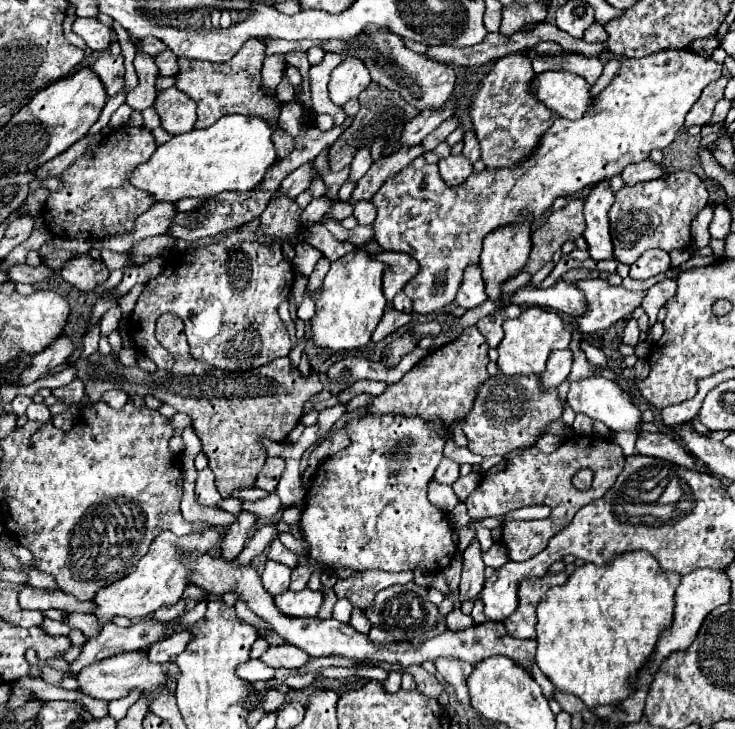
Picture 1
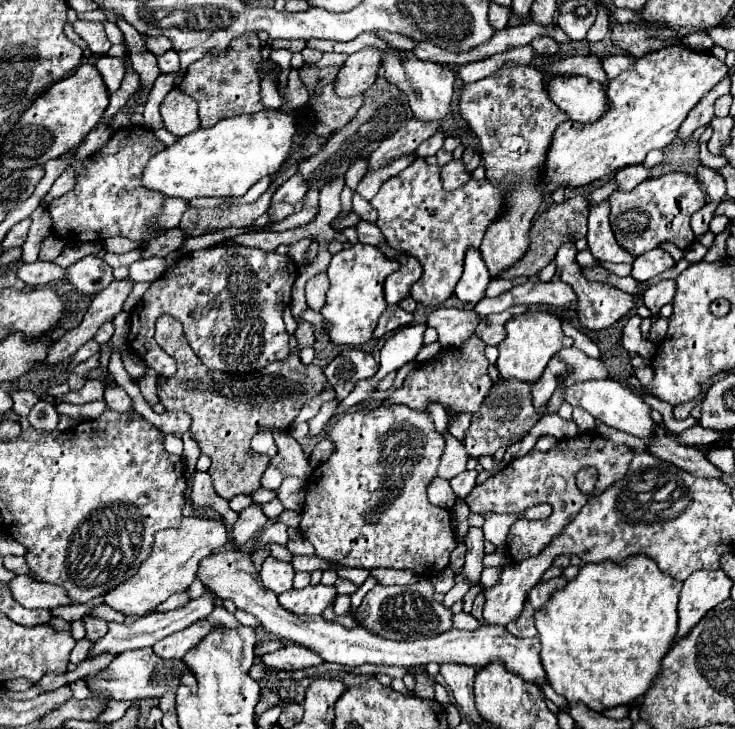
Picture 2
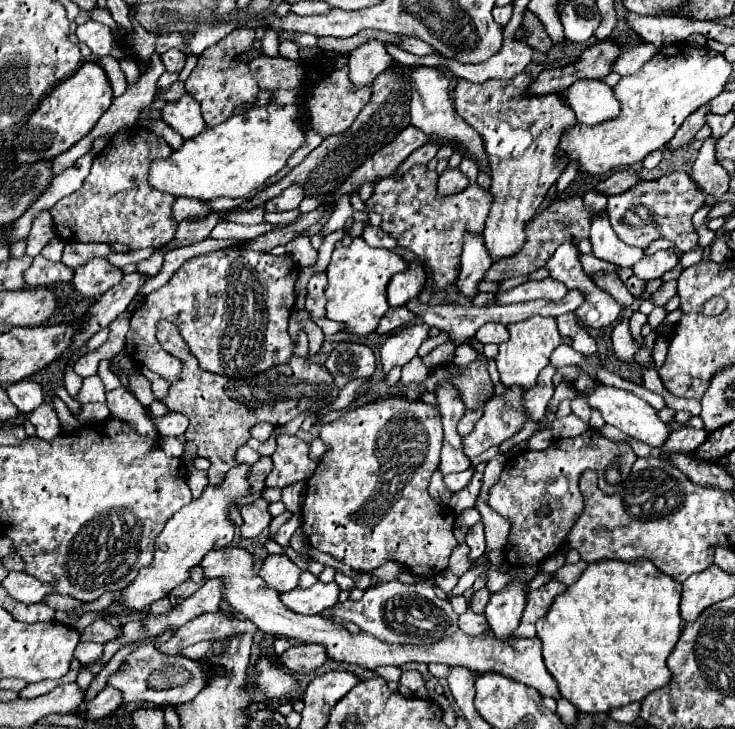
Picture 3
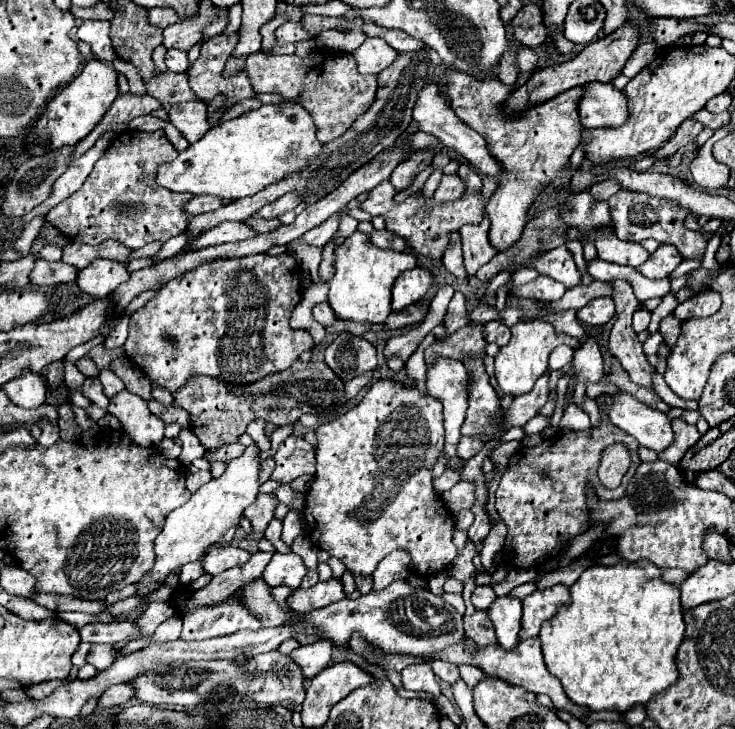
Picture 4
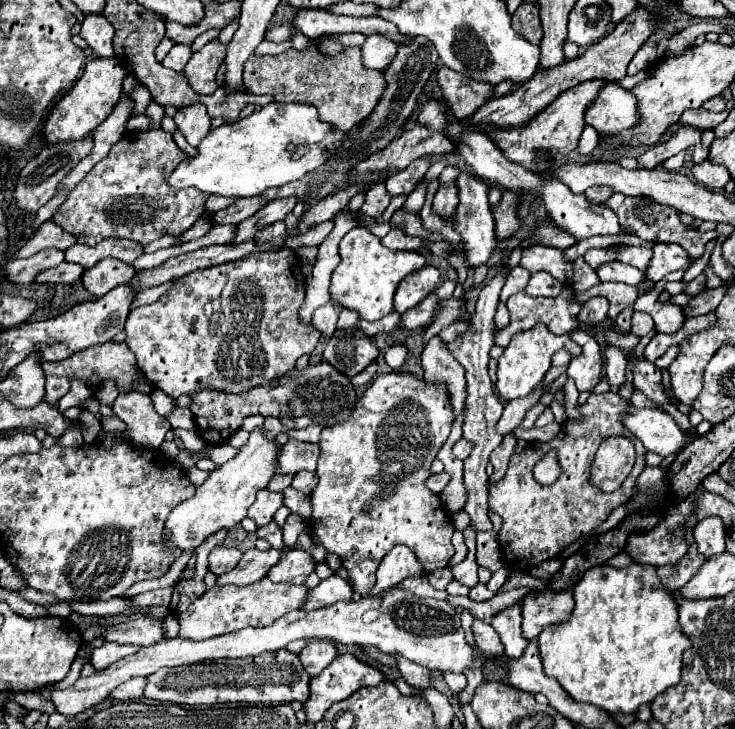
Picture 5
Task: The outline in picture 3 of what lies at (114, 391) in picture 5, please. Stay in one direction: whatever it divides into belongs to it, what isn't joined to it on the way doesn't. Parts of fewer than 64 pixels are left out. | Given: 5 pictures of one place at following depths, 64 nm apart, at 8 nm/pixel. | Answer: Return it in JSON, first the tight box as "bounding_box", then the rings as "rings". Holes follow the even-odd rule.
{"bounding_box":[98,360,122,391],"rings":[[[102,360],[99,363],[98,373],[102,382],[104,383],[104,387],[106,391],[114,390],[114,388],[122,387],[122,384],[119,378],[110,370],[110,361]]]}

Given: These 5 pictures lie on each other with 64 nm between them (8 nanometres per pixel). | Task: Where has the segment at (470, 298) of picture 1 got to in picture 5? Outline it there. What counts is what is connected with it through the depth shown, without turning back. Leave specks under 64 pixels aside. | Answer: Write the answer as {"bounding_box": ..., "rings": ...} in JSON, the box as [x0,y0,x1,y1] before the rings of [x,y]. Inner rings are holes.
{"bounding_box":[456,172,496,268],"rings":[[[460,172],[456,184],[458,184],[458,190],[460,190],[456,232],[464,240],[464,254],[466,254],[468,266],[476,268],[480,264],[486,264],[488,258],[492,256],[494,248],[496,248],[494,220],[492,220],[492,212],[490,212],[490,204],[488,204],[488,184],[478,180],[478,178],[474,178],[470,172]]]}

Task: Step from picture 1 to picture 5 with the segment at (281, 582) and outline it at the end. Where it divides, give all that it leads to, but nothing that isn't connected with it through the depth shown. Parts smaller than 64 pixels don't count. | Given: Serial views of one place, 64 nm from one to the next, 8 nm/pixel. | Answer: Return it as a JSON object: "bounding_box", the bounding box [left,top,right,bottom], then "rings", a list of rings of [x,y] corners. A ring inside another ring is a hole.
{"bounding_box":[266,548,316,586],"rings":[[[292,548],[280,556],[280,560],[268,570],[266,576],[272,582],[286,582],[286,584],[300,586],[310,576],[314,566],[316,566],[316,562],[312,560],[312,556],[308,552]]]}

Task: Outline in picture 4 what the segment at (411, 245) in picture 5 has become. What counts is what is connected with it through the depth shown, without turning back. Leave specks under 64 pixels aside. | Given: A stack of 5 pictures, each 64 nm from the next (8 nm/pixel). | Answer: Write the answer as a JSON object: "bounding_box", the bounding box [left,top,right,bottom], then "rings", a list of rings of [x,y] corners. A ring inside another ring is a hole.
{"bounding_box":[368,230,408,250],"rings":[[[372,230],[368,236],[372,236],[372,242],[376,242],[376,246],[380,248],[390,248],[390,250],[404,250],[408,244],[404,244],[404,240],[400,240],[400,236],[388,232],[388,230]]]}

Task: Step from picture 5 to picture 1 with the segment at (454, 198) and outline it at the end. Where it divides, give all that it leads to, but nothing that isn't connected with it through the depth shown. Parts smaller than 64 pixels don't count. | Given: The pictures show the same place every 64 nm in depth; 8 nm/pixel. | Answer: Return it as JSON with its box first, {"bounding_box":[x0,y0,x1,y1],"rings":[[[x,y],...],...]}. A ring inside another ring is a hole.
{"bounding_box":[438,154,472,184],"rings":[[[458,154],[458,156],[448,156],[444,160],[438,162],[440,166],[440,176],[446,184],[462,184],[470,174],[472,174],[472,164],[466,156]]]}

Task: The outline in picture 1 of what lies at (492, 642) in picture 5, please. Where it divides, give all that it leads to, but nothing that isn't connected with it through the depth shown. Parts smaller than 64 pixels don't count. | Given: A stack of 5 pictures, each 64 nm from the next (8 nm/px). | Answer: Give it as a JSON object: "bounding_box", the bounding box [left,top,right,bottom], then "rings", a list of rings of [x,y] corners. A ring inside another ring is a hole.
{"bounding_box":[446,608,472,630],"rings":[[[456,608],[446,616],[446,626],[448,626],[448,630],[464,630],[464,628],[472,626],[472,618],[462,614],[462,610]]]}

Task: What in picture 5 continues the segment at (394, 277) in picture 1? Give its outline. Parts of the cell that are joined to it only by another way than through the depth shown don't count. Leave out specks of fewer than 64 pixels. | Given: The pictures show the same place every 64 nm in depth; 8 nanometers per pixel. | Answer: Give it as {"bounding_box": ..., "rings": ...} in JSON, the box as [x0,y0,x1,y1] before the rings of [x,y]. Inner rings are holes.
{"bounding_box":[394,266,440,314],"rings":[[[424,266],[418,272],[412,272],[396,288],[394,310],[398,314],[402,314],[408,308],[416,306],[420,300],[424,300],[424,296],[428,296],[430,292],[436,290],[438,282],[440,282],[440,272],[432,266]]]}

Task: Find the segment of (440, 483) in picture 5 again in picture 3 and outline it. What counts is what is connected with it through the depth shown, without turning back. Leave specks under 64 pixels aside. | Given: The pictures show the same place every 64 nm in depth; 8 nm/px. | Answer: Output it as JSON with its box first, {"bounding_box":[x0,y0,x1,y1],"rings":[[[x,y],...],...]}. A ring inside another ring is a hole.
{"bounding_box":[444,468,474,492],"rings":[[[468,468],[466,472],[460,472],[460,474],[448,474],[448,476],[444,478],[444,482],[446,482],[446,486],[448,486],[452,492],[460,492],[460,490],[464,490],[464,488],[470,484],[472,474],[474,474],[474,468]]]}

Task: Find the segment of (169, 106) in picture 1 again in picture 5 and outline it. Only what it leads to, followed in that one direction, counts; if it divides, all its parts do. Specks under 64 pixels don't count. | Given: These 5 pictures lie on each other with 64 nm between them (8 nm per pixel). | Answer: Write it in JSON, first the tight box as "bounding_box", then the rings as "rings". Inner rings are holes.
{"bounding_box":[174,102,210,146],"rings":[[[200,102],[178,108],[178,112],[174,114],[174,122],[192,146],[200,144],[200,140],[210,132],[210,116],[206,112],[206,106]]]}

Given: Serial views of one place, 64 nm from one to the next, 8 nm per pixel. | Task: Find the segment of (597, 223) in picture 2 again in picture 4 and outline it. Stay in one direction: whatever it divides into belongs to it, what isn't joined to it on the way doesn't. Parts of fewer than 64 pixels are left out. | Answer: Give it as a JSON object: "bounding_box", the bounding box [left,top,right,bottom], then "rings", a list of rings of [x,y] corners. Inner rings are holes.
{"bounding_box":[592,228,650,268],"rings":[[[598,228],[596,232],[592,232],[592,240],[596,246],[598,258],[606,260],[606,262],[636,268],[650,256],[640,244],[630,244],[630,242],[618,240],[616,234],[612,232],[612,228]]]}

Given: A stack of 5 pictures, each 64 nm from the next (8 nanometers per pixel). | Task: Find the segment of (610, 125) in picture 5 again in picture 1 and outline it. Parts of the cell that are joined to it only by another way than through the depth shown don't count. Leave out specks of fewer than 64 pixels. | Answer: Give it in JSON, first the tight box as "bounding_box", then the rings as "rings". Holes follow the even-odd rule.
{"bounding_box":[530,72,592,120],"rings":[[[540,72],[530,82],[530,92],[562,118],[578,120],[592,102],[590,86],[570,72]]]}

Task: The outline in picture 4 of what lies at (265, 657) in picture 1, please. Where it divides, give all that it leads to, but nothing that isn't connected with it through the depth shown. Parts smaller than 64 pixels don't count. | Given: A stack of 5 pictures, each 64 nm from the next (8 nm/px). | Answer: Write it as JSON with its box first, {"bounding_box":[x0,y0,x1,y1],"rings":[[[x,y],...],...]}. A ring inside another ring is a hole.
{"bounding_box":[290,640,332,678],"rings":[[[318,640],[308,646],[300,646],[290,652],[290,658],[294,664],[300,666],[304,678],[314,678],[320,670],[326,668],[332,654],[332,642],[330,640]]]}

